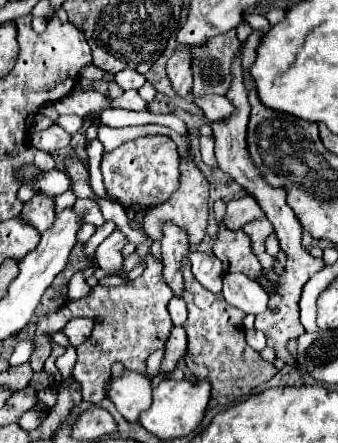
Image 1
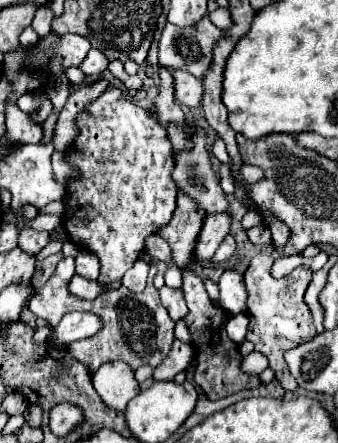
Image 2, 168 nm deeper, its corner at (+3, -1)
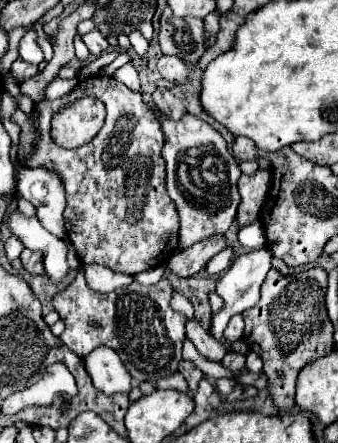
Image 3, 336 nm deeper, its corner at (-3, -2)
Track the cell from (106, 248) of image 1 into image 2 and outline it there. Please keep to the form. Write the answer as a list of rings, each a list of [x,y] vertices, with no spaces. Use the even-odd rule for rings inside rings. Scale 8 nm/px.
[[[108,87],[96,101],[88,103],[84,111],[76,115],[76,123],[80,133],[66,149],[66,161],[76,171],[76,179],[66,187],[66,211],[62,215],[62,227],[78,249],[86,249],[100,259],[98,281],[110,283],[122,279],[122,275],[144,253],[146,237],[154,235],[172,219],[178,195],[178,189],[170,179],[174,169],[174,149],[166,129],[156,123],[146,109],[124,99],[122,91],[116,87]]]

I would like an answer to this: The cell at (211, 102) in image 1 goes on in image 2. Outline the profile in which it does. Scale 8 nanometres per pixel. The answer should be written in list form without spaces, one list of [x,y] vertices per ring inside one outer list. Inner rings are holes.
[[[166,67],[174,77],[174,97],[178,103],[188,105],[192,109],[200,109],[200,93],[204,91],[200,85],[200,79],[196,79],[190,73],[184,73],[180,69]]]

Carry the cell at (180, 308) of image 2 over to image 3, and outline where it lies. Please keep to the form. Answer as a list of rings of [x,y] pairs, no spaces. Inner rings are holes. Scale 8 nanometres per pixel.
[[[194,316],[186,318],[186,338],[190,338],[198,348],[198,352],[204,354],[208,360],[222,360],[228,352],[226,346],[216,338],[212,338]]]

